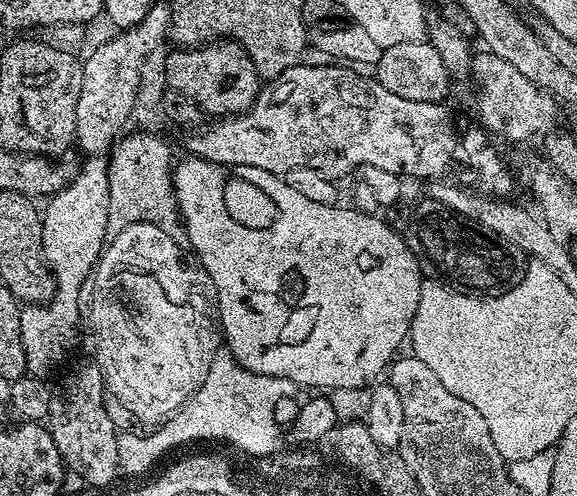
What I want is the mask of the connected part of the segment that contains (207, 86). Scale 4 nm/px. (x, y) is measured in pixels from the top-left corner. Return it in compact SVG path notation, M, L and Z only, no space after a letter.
M219 39L208 45L178 47L173 51L164 57L164 81L171 90L182 93L214 119L237 117L250 110L258 97L260 78L252 59L238 43Z

